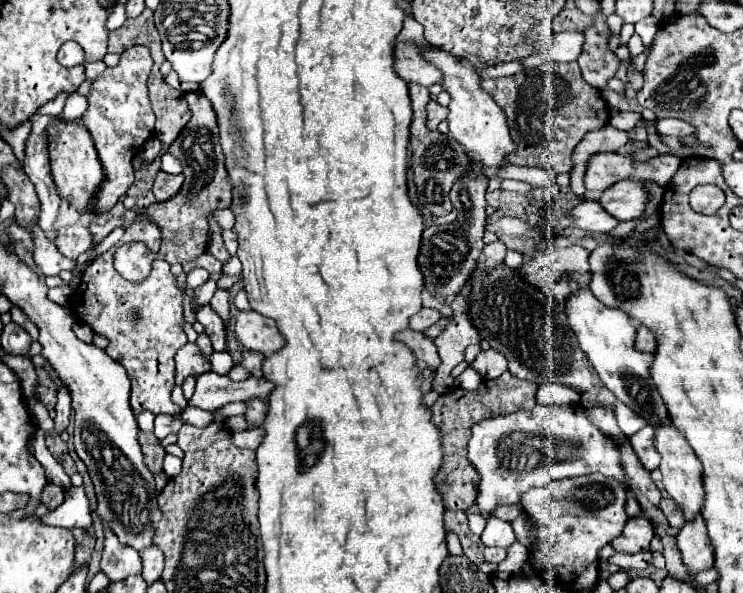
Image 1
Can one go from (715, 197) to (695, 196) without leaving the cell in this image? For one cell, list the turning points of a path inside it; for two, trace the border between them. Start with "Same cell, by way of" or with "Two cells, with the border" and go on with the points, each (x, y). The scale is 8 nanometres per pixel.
Same cell, by way of (705, 198)

